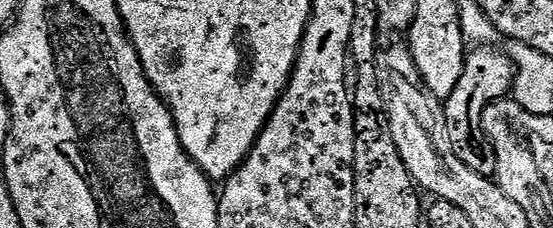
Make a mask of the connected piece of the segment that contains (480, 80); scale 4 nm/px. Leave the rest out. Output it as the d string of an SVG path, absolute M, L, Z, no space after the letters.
M477 45L465 56L465 69L462 83L455 85L451 97L447 101L447 118L449 121L449 136L451 145L463 161L475 173L488 175L490 177L497 174L497 154L493 148L493 140L486 135L481 118L485 112L487 100L506 98L512 92L513 80L515 78L515 68L513 60L509 58L504 50L496 51L489 45Z

